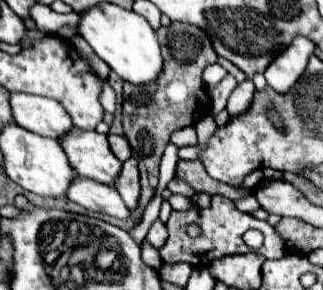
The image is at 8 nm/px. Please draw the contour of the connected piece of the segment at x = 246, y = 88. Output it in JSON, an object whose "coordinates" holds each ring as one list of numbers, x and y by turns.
{"coordinates":[[249,79,241,81,241,83,233,89,233,93,231,93,229,101,227,101,227,111,229,111,229,115,237,115,237,113,247,111,247,107,249,107,251,101,253,101,253,93,255,93,253,81,249,81]]}

